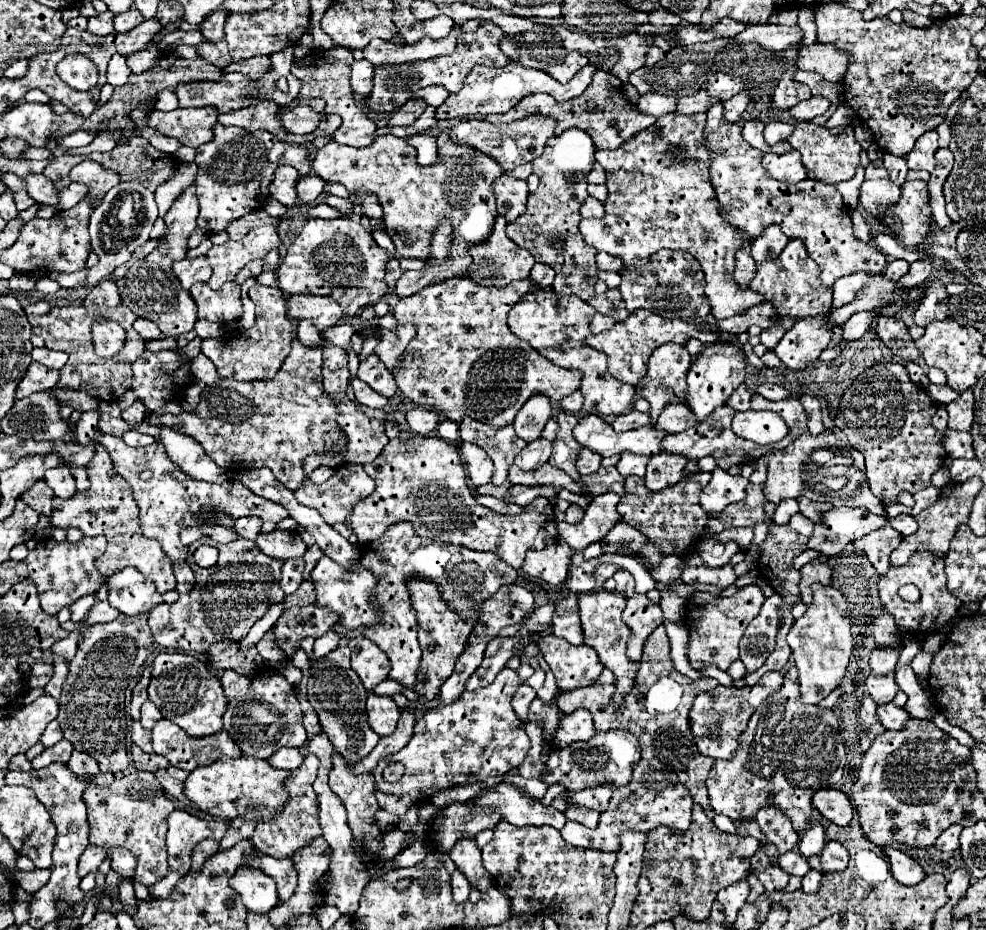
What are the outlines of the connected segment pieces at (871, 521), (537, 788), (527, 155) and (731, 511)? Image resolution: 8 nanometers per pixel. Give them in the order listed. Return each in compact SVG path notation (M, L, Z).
M832 508L822 516L822 522L814 524L808 548L826 556L836 556L848 542L858 540L884 524L888 524L886 516L876 516L864 508Z
M514 776L514 778L512 778L512 784L516 784L520 790L524 790L528 796L534 796L534 798L542 798L544 792L546 792L544 782L538 780L538 778L526 780L526 778L522 778L522 776Z
M534 114L524 120L516 120L516 122L508 122L508 124L488 124L486 120L462 120L454 128L450 128L450 136L452 136L452 140L456 140L460 144L472 144L480 152L492 156L498 164L502 164L502 168L506 172L510 172L516 166L532 162L534 158L542 156L546 140L554 136L554 128L556 128L554 118Z
M748 484L746 488L746 498L742 502L730 504L724 508L718 516L708 518L708 532L716 534L732 526L754 526L758 522L764 522L764 492L760 484Z

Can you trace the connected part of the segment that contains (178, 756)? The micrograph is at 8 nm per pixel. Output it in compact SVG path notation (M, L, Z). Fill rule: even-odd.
M158 720L152 728L152 746L154 752L166 756L172 766L192 772L198 766L210 766L220 760L220 756L240 758L242 752L232 744L232 738L222 730L216 736L206 736L200 740L192 740L192 736L184 736L176 724L170 720Z

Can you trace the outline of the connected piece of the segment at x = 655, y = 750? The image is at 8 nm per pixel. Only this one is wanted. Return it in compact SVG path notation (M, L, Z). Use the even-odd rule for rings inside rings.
M658 626L646 640L644 644L644 656L640 662L640 670L636 674L634 688L624 696L622 704L616 706L612 702L612 684L592 684L588 688L580 688L576 692L560 692L554 702L556 706L570 714L574 708L586 708L596 724L596 730L612 730L620 728L626 732L632 732L638 736L640 746L642 746L642 758L652 760L658 758L664 762L668 768L672 768L678 776L680 782L690 790L694 804L700 804L704 812L714 818L716 812L712 810L708 802L708 792L706 792L706 778L710 768L714 766L714 760L708 756L702 756L694 744L694 736L690 732L688 724L688 712L694 702L694 698L702 690L712 690L718 686L718 680L714 678L704 678L704 680L690 680L688 676L682 676L672 660L670 660L670 642L666 636L664 626Z

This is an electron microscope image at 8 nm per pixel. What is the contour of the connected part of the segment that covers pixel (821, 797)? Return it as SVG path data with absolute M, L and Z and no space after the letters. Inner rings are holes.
M818 790L812 798L814 806L820 810L822 816L826 816L830 822L838 826L848 826L852 820L852 804L848 796L840 790Z

